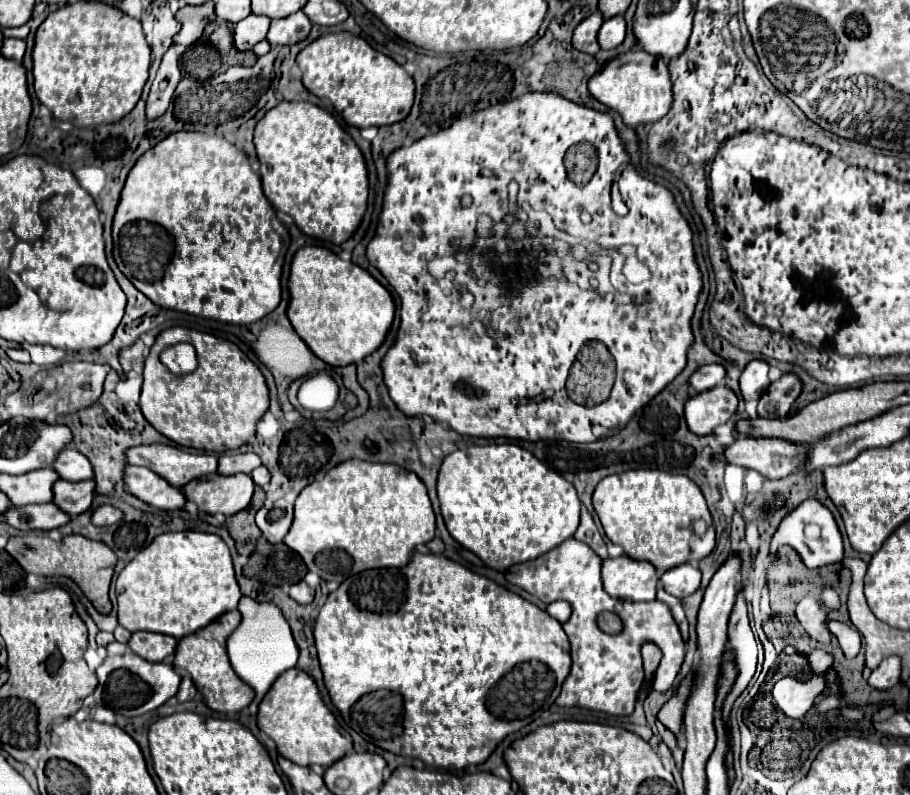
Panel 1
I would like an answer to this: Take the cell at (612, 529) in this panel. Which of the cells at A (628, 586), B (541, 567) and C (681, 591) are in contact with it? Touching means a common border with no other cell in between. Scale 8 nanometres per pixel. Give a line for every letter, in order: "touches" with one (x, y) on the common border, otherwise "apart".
A: touches (644, 560)
B: apart
C: touches (682, 563)

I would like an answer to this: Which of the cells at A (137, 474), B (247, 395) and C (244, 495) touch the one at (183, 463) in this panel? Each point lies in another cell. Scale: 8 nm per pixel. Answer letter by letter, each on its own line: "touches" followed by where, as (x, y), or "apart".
A: touches (155, 473)
B: touches (208, 452)
C: touches (198, 477)

